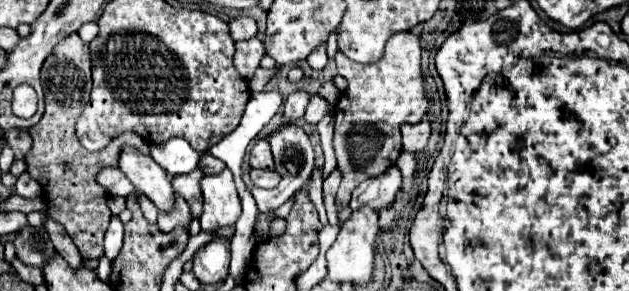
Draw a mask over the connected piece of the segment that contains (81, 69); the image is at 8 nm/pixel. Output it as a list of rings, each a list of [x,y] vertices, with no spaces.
[[[72,34],[56,44],[52,54],[44,60],[40,78],[46,96],[46,112],[40,124],[30,128],[34,144],[26,154],[24,162],[28,164],[30,176],[42,186],[44,194],[52,202],[48,216],[52,216],[66,228],[68,236],[72,238],[84,260],[98,260],[104,256],[102,242],[112,214],[106,206],[108,194],[104,194],[104,188],[96,184],[96,172],[100,172],[106,166],[116,166],[122,144],[128,142],[134,148],[140,148],[140,152],[148,154],[148,142],[144,142],[144,138],[140,138],[136,132],[124,132],[116,136],[104,150],[88,152],[76,140],[74,124],[82,108],[88,104],[88,94],[92,88],[90,50],[78,34]]]

